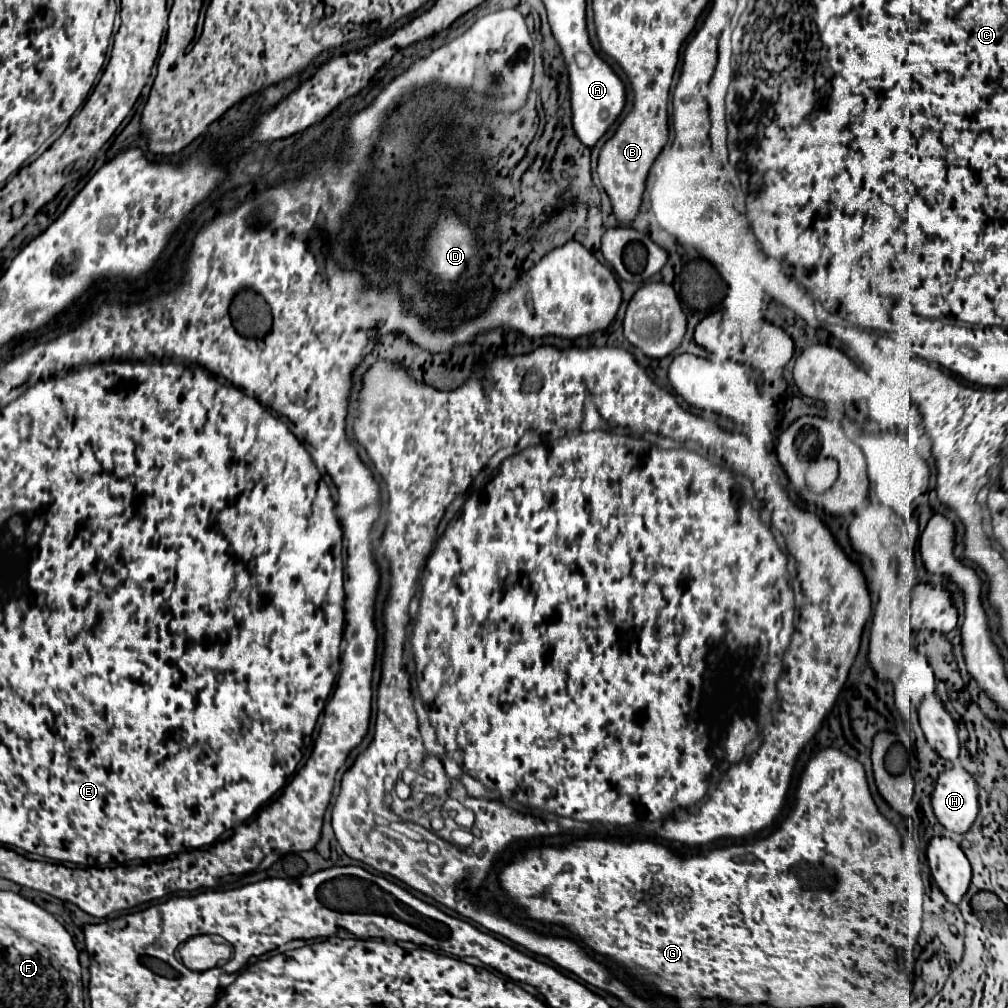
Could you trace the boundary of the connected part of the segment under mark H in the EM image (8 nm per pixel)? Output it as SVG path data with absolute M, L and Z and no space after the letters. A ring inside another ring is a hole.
M958 763L938 777L932 793L932 809L938 823L948 831L970 831L978 815L978 785Z

